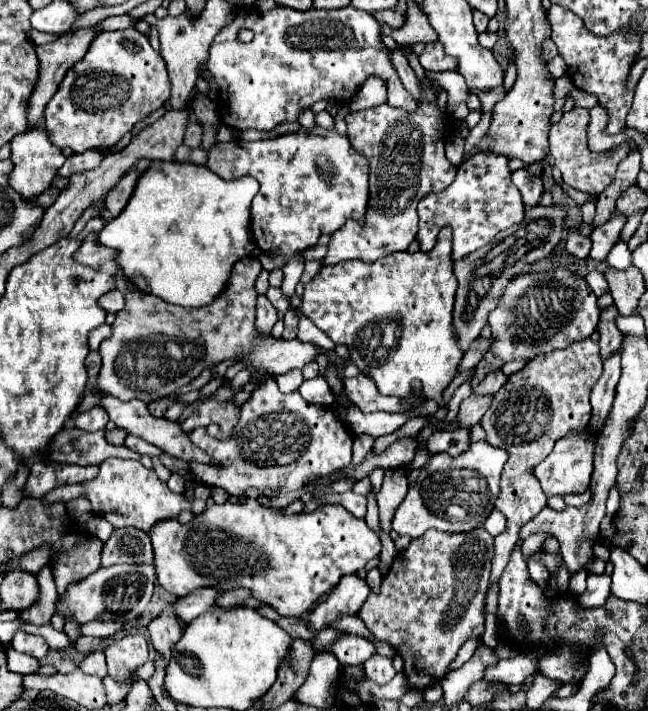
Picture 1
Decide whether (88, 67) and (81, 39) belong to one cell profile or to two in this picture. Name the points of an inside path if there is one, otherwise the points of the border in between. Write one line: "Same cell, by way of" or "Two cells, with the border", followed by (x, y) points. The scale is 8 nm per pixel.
Two cells, with the border (43, 118), (46, 105), (56, 94), (66, 73), (78, 61), (84, 58), (92, 41), (94, 41), (99, 33)

